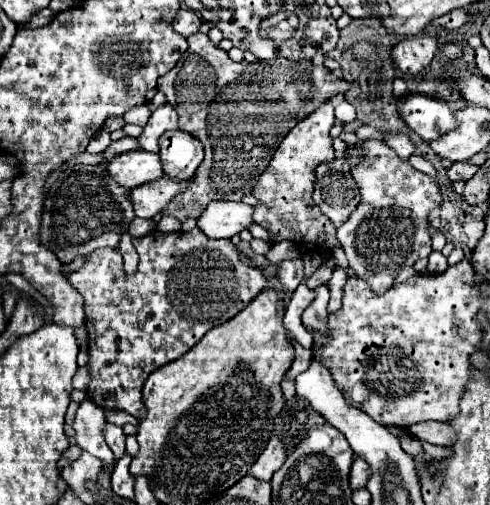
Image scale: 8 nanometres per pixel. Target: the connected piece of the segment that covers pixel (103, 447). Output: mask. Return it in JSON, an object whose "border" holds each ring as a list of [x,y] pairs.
{"border":[[[85,400],[75,416],[75,440],[79,446],[83,446],[83,450],[87,450],[89,454],[101,458],[103,462],[103,470],[111,470],[113,468],[113,452],[107,446],[103,434],[101,434],[101,424],[105,422],[103,410],[93,404],[91,400]]]}

